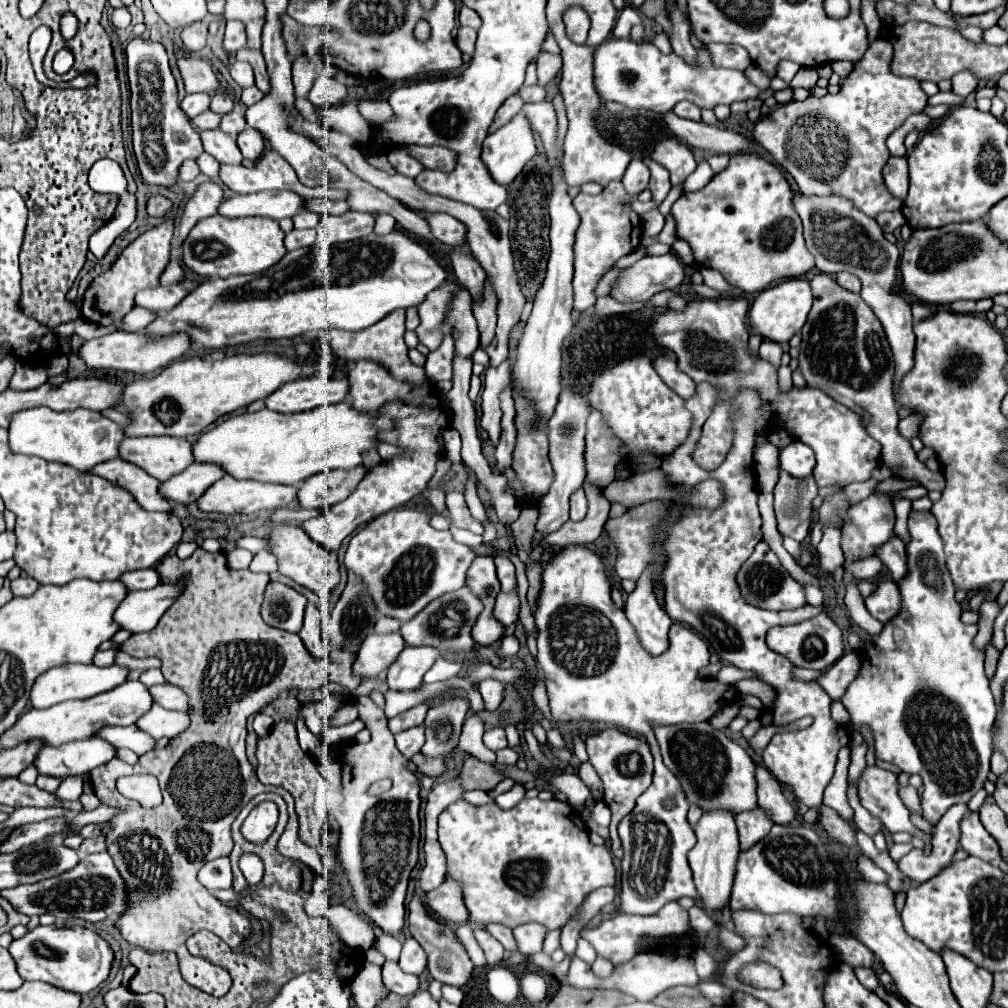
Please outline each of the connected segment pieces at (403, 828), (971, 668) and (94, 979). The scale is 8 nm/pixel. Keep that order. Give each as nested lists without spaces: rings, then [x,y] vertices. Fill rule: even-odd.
[[[359,696],[355,700],[355,706],[359,708],[359,716],[365,722],[367,730],[371,732],[371,742],[359,744],[349,742],[343,748],[341,754],[341,770],[343,770],[343,802],[335,810],[335,820],[339,824],[339,848],[335,852],[337,862],[343,868],[343,874],[347,876],[347,882],[353,890],[355,904],[363,916],[367,916],[371,922],[375,922],[383,932],[387,934],[399,934],[405,922],[405,892],[407,882],[413,866],[419,858],[419,782],[413,772],[405,768],[407,760],[401,756],[401,752],[395,746],[393,734],[387,728],[387,718],[383,714],[383,708],[379,708],[369,696]],[[389,778],[393,782],[391,790],[381,796],[369,796],[367,790],[371,782]]]
[[[911,510],[909,514],[909,534],[911,534],[911,542],[907,544],[907,564],[909,564],[909,574],[905,576],[905,580],[899,582],[901,588],[901,596],[903,596],[903,608],[899,612],[899,616],[895,616],[895,620],[889,620],[883,628],[883,632],[879,636],[869,636],[863,630],[859,630],[853,622],[851,626],[863,636],[863,646],[861,650],[857,650],[861,654],[861,670],[857,674],[857,678],[849,684],[845,696],[841,698],[843,706],[847,708],[847,712],[851,714],[851,722],[853,724],[867,724],[873,730],[875,736],[875,754],[877,758],[895,764],[897,768],[901,768],[901,772],[907,774],[919,774],[923,778],[923,794],[921,794],[921,810],[923,810],[923,818],[931,824],[937,826],[937,822],[941,820],[941,816],[959,802],[969,802],[971,796],[983,788],[983,782],[987,780],[989,774],[989,760],[991,760],[991,752],[993,752],[993,744],[991,744],[991,728],[995,722],[995,702],[993,702],[993,694],[989,688],[989,678],[985,676],[985,668],[983,668],[983,660],[985,660],[985,652],[981,652],[979,648],[973,646],[973,638],[977,634],[977,626],[967,626],[961,622],[961,606],[955,600],[955,586],[953,580],[945,568],[945,554],[943,554],[943,540],[937,532],[937,520],[931,512],[915,512]]]
[[[37,926],[29,930],[23,938],[13,940],[9,946],[11,956],[17,962],[19,974],[25,980],[41,980],[55,984],[57,988],[67,988],[71,992],[91,992],[101,982],[109,978],[115,952],[111,950],[109,942],[95,930],[85,926],[73,928],[59,928],[51,926]]]

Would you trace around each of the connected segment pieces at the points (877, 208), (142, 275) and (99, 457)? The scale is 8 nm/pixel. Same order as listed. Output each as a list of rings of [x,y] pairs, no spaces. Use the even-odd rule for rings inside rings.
[[[877,38],[855,64],[839,94],[827,94],[823,98],[809,96],[803,102],[775,106],[775,110],[755,122],[755,142],[793,176],[801,192],[847,196],[871,218],[879,212],[901,208],[903,200],[887,190],[881,174],[889,158],[885,140],[907,116],[927,106],[927,94],[921,90],[919,80],[893,74],[891,60],[891,42],[887,38]]]
[[[165,220],[163,224],[151,228],[149,232],[145,232],[137,240],[133,240],[121,252],[121,256],[115,260],[115,264],[107,272],[99,274],[85,290],[83,318],[93,324],[101,324],[101,326],[111,326],[111,324],[121,326],[123,316],[135,306],[135,294],[145,288],[159,286],[159,276],[163,274],[165,266],[169,264],[171,236],[173,236],[173,220]]]
[[[45,406],[21,410],[13,416],[9,428],[9,444],[13,452],[39,456],[49,462],[63,462],[81,472],[89,472],[93,466],[117,458],[123,438],[125,434],[119,424],[111,422],[101,412],[83,408],[71,412],[55,412]]]

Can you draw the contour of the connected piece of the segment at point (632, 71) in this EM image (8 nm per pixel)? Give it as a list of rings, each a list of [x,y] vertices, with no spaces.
[[[607,40],[593,50],[593,82],[603,102],[617,102],[625,108],[645,108],[657,114],[669,112],[677,102],[689,100],[699,108],[731,104],[735,100],[757,98],[759,90],[745,78],[743,72],[713,68],[707,48],[699,50],[701,68],[689,66],[675,54],[661,54],[653,44],[635,44],[631,40]]]

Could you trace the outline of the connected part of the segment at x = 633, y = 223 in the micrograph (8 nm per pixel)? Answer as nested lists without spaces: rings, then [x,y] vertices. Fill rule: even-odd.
[[[611,181],[599,196],[579,194],[575,198],[575,208],[581,216],[581,226],[575,240],[575,278],[573,278],[574,308],[579,312],[589,310],[597,296],[595,288],[599,280],[613,268],[613,264],[633,252],[641,244],[643,224],[639,214],[631,209],[636,196],[625,192],[621,181]]]

